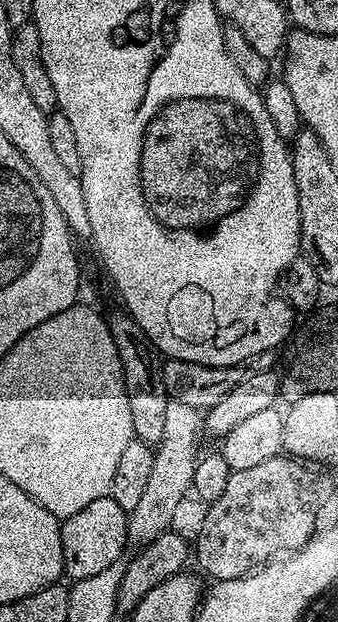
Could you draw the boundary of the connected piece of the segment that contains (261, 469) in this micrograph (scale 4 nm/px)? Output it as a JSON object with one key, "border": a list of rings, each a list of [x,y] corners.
{"border":[[[279,456],[272,460],[263,460],[252,468],[231,470],[228,484],[220,500],[205,507],[206,515],[198,526],[198,543],[193,543],[192,554],[198,557],[198,566],[214,582],[236,580],[249,574],[259,566],[271,561],[283,552],[293,552],[314,535],[314,528],[320,517],[320,494],[314,487],[314,474],[309,465],[296,457]]]}

